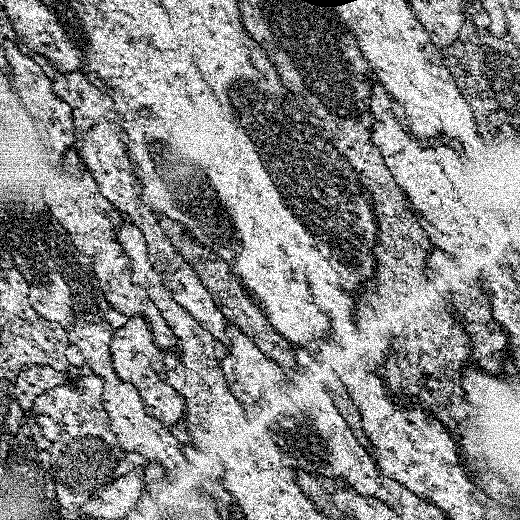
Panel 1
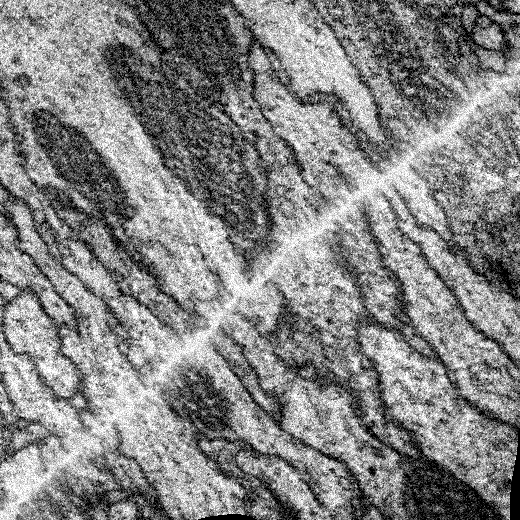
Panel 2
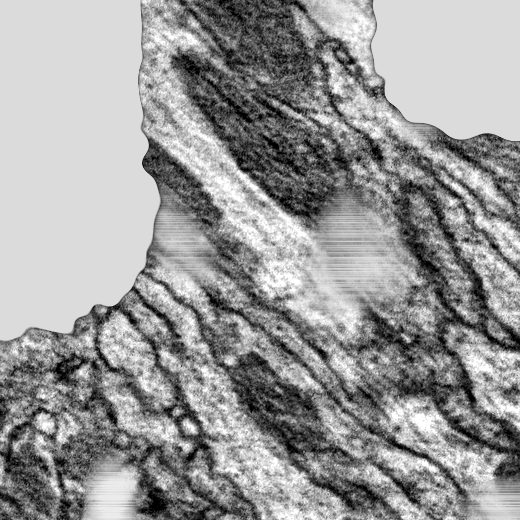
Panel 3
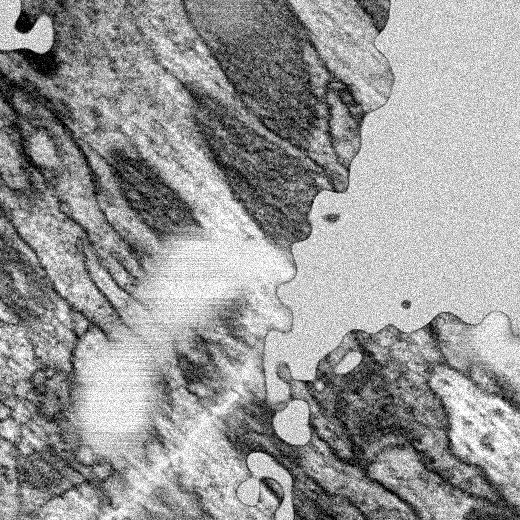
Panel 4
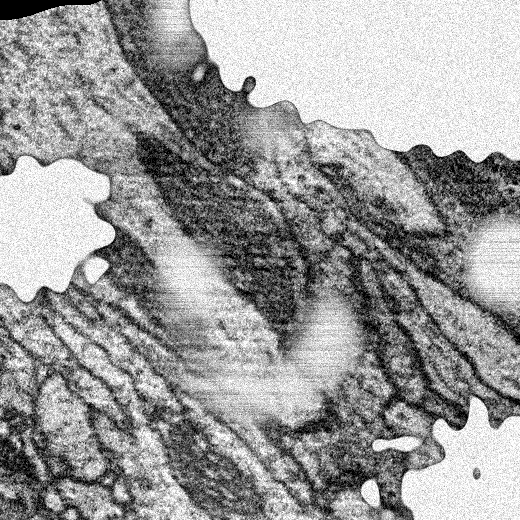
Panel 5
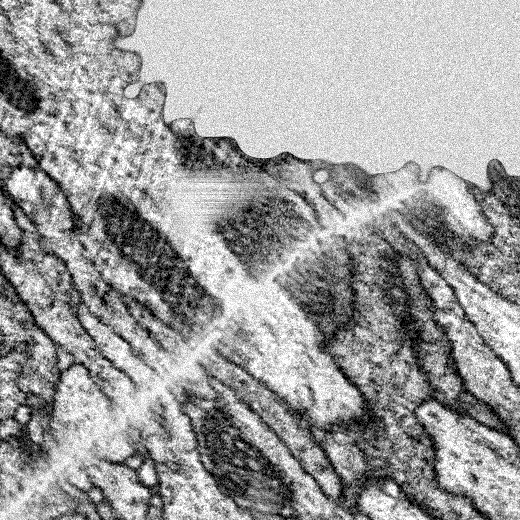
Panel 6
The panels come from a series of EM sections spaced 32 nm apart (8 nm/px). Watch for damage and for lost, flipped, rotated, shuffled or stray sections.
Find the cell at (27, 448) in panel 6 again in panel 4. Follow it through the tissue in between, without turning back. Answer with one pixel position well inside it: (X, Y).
(47, 466)

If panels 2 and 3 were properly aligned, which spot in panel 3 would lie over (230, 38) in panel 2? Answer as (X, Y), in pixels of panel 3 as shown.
(295, 34)

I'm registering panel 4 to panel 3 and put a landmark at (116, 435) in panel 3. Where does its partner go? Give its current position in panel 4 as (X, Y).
(81, 450)

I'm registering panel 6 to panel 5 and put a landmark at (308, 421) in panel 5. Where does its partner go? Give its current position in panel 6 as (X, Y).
(339, 414)

